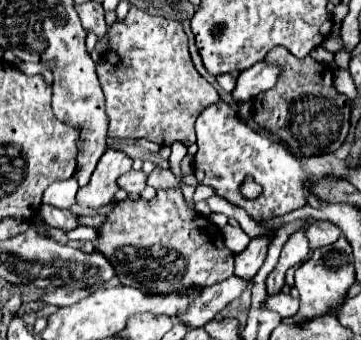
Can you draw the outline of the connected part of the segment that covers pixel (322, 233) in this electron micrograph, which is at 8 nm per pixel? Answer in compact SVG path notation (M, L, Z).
M315 220L309 228L307 228L307 240L309 240L309 246L327 246L327 244L333 244L337 238L339 238L341 230L331 224L329 220Z

